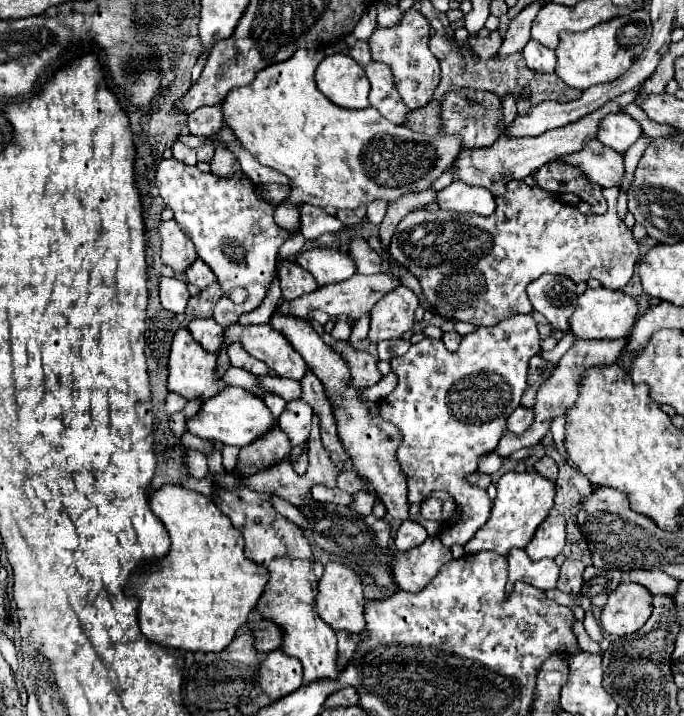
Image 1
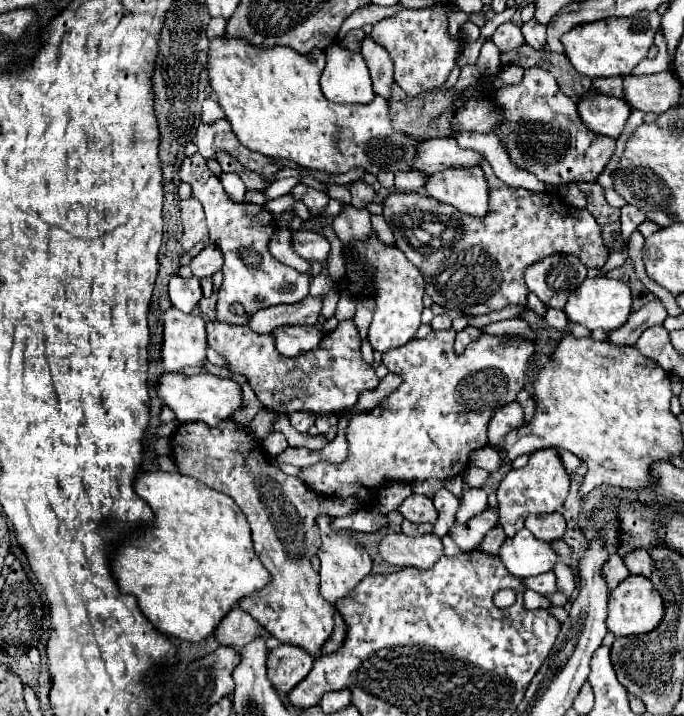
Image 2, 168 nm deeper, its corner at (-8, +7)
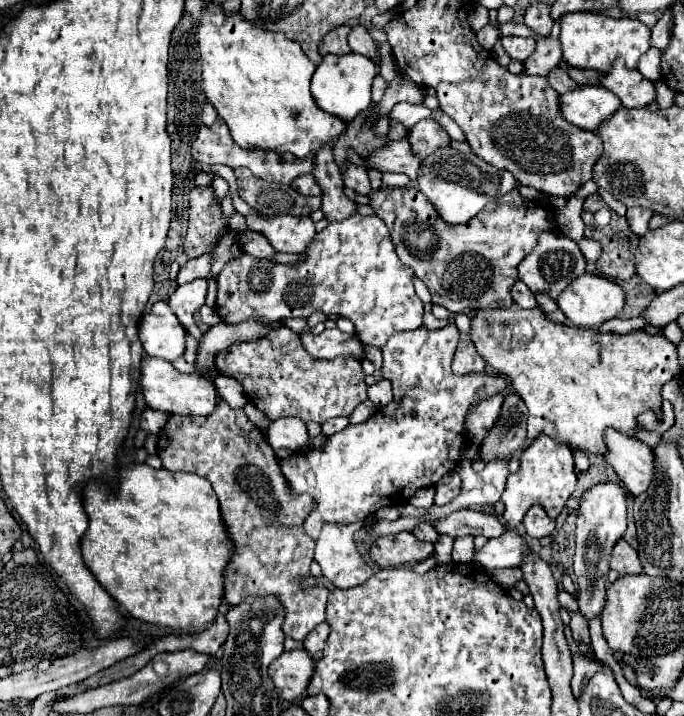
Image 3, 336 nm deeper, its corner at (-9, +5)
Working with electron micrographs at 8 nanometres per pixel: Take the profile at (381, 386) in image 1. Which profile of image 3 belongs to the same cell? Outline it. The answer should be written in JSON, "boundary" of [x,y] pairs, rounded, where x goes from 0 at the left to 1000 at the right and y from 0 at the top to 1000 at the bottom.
{"boundary":[[[554,531],[548,534],[545,539],[539,539],[539,559],[551,567],[551,570],[563,570],[575,556],[575,547],[572,547],[572,534],[569,531]]]}

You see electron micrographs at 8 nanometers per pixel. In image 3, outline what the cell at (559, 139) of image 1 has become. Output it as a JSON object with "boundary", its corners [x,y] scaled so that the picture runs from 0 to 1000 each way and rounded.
{"boundary":[[[595,193],[572,198],[569,204],[545,212],[537,226],[557,240],[592,240],[598,249],[610,249],[610,237],[618,229],[618,223],[607,221]]]}

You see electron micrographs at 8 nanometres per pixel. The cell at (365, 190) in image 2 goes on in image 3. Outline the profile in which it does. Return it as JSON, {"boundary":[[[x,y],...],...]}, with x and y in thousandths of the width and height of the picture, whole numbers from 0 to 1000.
{"boundary":[[[510,232],[504,240],[501,240],[501,251],[504,251],[504,260],[519,265],[522,271],[531,271],[537,274],[542,268],[542,257],[539,257],[539,246],[537,246],[537,237],[531,232]]]}

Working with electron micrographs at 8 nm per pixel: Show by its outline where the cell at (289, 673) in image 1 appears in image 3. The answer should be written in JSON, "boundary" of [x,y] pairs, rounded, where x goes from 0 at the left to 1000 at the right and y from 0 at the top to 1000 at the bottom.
{"boundary":[[[443,905],[414,911],[396,925],[393,944],[414,978],[431,978],[446,966],[458,944],[458,922]]]}

